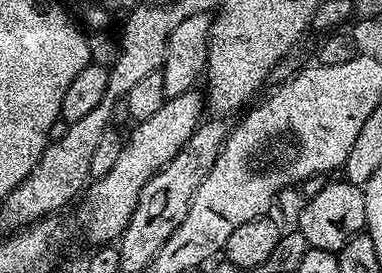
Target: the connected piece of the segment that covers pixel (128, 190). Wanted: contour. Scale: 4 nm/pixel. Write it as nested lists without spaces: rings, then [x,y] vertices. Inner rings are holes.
[[[200,92],[184,93],[168,98],[165,105],[159,107],[155,115],[151,115],[151,119],[132,126],[133,134],[124,140],[119,159],[111,171],[96,178],[80,198],[81,225],[85,228],[85,237],[90,241],[90,246],[108,245],[120,238],[135,211],[143,187],[163,166],[175,159],[183,143],[187,143],[187,139],[191,139],[198,125],[202,124],[201,112],[206,112],[206,109],[206,102]]]

